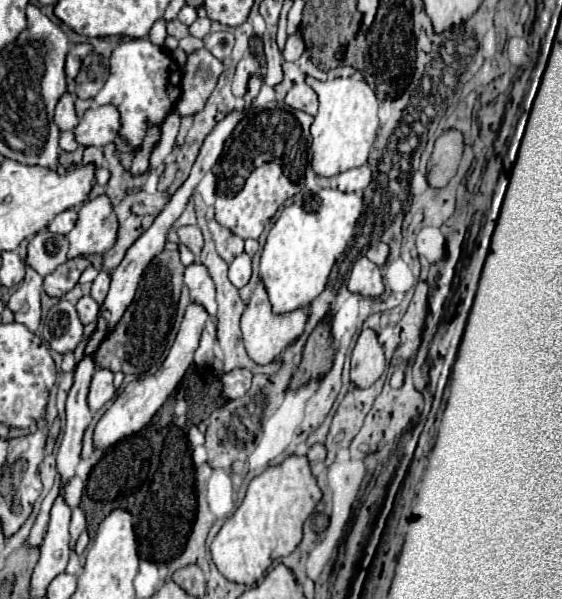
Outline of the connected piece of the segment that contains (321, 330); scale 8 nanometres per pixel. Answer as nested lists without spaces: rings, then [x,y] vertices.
[[[324,318],[308,336],[302,362],[290,380],[290,388],[298,388],[308,380],[314,380],[320,374],[326,374],[332,366],[334,356],[336,356],[336,350],[332,346],[330,318]]]

